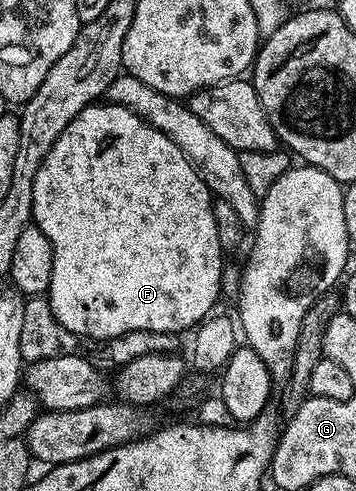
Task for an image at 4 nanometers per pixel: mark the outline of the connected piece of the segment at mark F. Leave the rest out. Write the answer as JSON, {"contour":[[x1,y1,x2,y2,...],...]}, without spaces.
{"contour":[[96,102,81,110,81,114,77,114,77,118,73,118,73,122,69,122,69,126,61,130,61,138,53,142,53,150,49,150,45,162,41,162,41,170,37,170,37,178,33,182,31,218,53,246,53,278,49,293,51,309,57,322,61,322,61,326,65,326,65,330,69,330,77,338,88,336,91,340,110,342,133,330,183,334,186,328,194,329,212,315,214,308,211,307,218,302,219,287,223,284,225,253,221,242,217,242,217,222,211,191,205,186,189,158,171,139,125,106]]}

